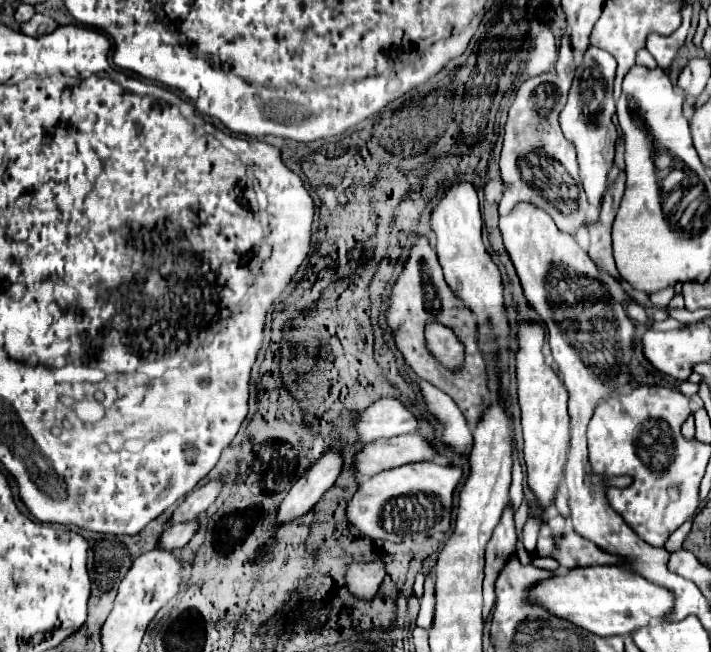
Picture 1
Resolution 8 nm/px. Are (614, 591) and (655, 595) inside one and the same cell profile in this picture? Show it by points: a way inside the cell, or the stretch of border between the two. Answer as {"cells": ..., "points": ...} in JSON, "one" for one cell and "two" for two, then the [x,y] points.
{"cells":"one","points":[[647,603]]}

